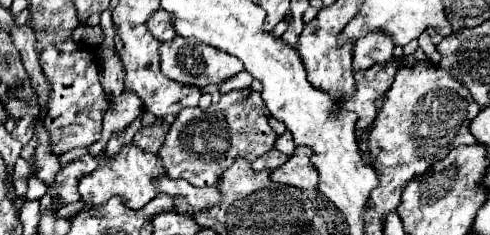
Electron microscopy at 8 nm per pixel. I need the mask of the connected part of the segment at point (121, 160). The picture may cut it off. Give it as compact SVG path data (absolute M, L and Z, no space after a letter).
M124 146L120 150L120 154L114 160L108 160L104 154L98 154L96 158L100 158L100 168L96 168L92 174L86 174L80 180L80 196L82 202L86 202L88 208L96 208L102 206L104 202L108 202L108 198L112 196L120 196L124 198L124 204L132 210L138 210L142 206L146 206L154 196L156 196L156 184L154 180L162 174L166 174L160 158L156 154L144 152L138 146Z

